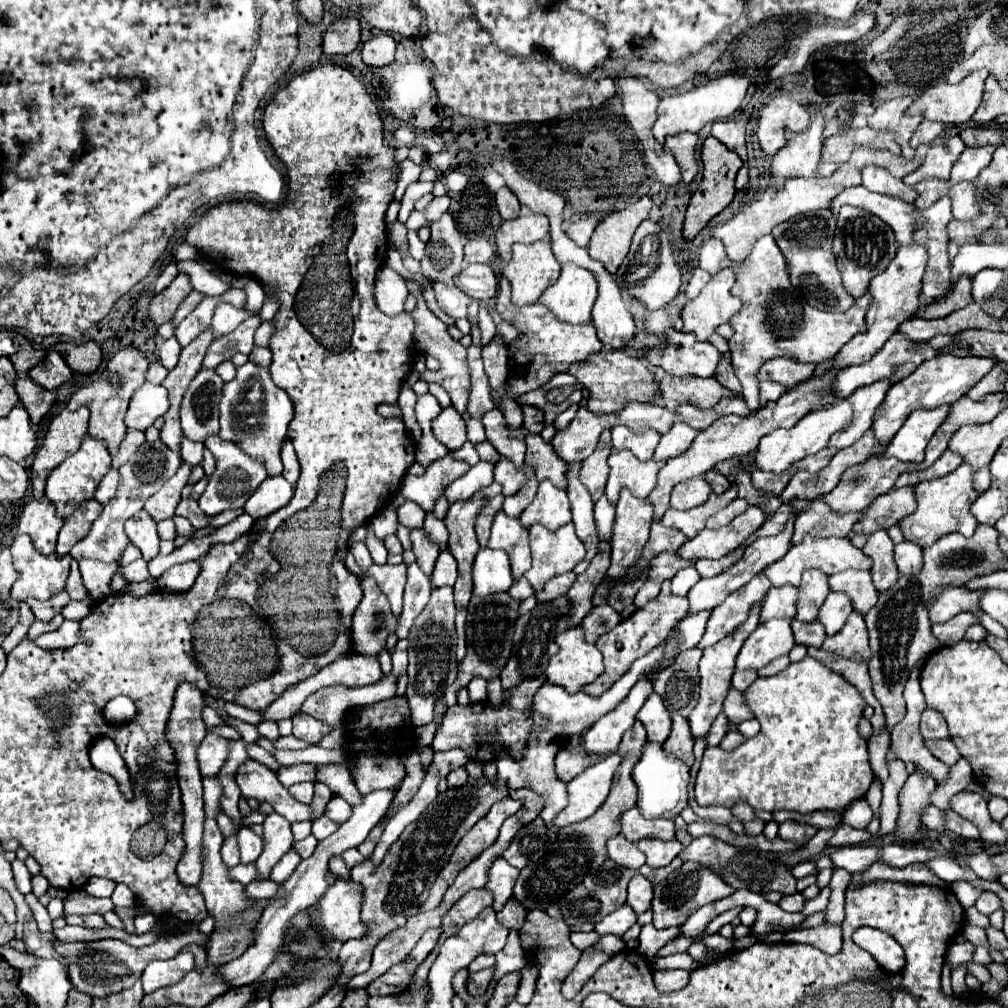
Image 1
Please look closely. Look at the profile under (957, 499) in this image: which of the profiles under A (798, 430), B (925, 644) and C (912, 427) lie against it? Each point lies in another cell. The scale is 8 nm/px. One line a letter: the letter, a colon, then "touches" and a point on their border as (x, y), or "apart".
A: apart
B: touches (952, 532)
C: apart

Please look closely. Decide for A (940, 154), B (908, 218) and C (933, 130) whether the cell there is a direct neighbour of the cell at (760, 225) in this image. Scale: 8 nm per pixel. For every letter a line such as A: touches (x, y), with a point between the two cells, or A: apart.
A: touches (920, 164)
B: touches (840, 192)
C: touches (922, 143)

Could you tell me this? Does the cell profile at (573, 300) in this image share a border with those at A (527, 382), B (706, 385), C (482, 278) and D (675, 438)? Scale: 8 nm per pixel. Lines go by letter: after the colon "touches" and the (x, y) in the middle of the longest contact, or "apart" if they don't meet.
A: touches (558, 318)
B: apart
C: apart
D: apart

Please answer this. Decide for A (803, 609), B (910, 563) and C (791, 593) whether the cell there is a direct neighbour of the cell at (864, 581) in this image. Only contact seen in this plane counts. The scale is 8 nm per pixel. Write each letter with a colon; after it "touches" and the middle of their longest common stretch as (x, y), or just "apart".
A: touches (828, 584)
B: apart
C: apart

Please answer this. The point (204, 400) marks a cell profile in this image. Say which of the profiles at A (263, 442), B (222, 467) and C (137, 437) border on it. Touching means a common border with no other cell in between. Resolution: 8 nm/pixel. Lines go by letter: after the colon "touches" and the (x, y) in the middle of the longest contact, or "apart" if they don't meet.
A: touches (218, 407)
B: touches (209, 436)
C: apart

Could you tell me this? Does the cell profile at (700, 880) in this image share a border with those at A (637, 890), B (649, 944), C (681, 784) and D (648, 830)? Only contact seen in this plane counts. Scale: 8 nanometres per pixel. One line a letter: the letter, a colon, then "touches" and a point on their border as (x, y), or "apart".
A: touches (652, 896)
B: touches (665, 928)
C: apart
D: apart

